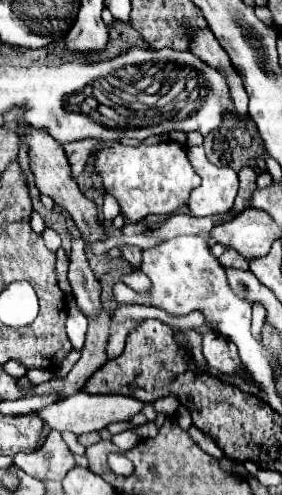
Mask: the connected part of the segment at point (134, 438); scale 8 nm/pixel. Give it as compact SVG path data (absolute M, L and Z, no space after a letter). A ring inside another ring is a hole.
M125 430L125 432L119 432L119 434L111 436L111 442L113 442L121 452L131 450L139 440L141 440L141 438L139 438L133 430Z

